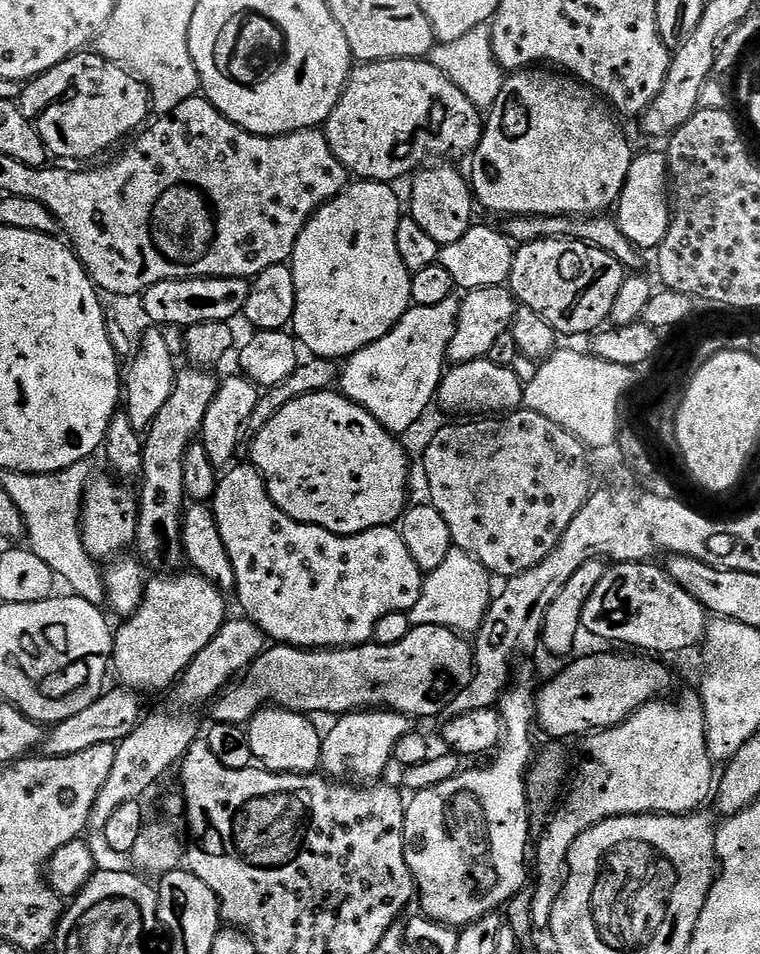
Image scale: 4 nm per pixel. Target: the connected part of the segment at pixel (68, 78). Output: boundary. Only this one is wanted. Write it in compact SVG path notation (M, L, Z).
M84 58L66 59L25 83L24 93L18 96L24 117L36 125L49 153L64 160L88 160L114 147L123 136L131 137L150 116L148 89L123 64L91 64L80 59Z

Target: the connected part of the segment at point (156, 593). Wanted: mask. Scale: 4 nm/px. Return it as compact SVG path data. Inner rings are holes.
M195 571L186 572L153 575L145 583L144 600L140 603L138 610L121 623L124 624L121 628L115 629L111 667L114 669L114 676L124 683L121 685L133 693L164 691L167 693L183 676L185 670L190 666L190 662L194 662L194 658L198 658L198 653L207 646L210 638L214 638L214 634L218 634L218 630L229 615L228 608L224 605L225 593L220 592L210 582L206 582L206 578L202 578Z

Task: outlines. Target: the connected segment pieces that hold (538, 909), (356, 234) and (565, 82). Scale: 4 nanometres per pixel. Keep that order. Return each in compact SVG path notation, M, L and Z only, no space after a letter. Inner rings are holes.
M699 691L684 692L676 701L668 700L669 698L657 698L651 700L648 704L642 705L638 711L625 718L621 724L613 724L610 728L597 730L583 737L584 753L580 756L580 761L576 764L576 777L571 777L570 783L567 785L566 791L563 793L562 799L559 801L558 807L552 814L547 826L544 828L544 833L540 840L534 844L534 883L532 889L532 905L530 906L530 914L532 915L533 929L542 930L548 928L548 923L552 917L552 907L554 902L560 896L564 889L564 878L568 870L568 855L574 846L574 842L578 842L580 835L586 830L593 828L598 822L609 820L615 816L650 816L659 814L662 816L686 816L697 810L703 809L704 803L709 803L710 797L714 792L714 776L712 780L712 767L714 761L707 750L707 726L706 718L704 717L704 703L700 700Z
M357 179L355 182L349 183L348 187L343 192L338 193L333 200L323 204L308 219L308 225L304 227L302 234L298 234L298 242L290 257L290 267L294 274L294 290L296 291L296 309L292 315L290 328L297 341L303 347L305 344L312 351L309 353L313 357L339 361L341 358L352 356L358 350L378 342L378 338L382 338L410 310L412 304L412 273L402 262L402 254L398 254L396 235L398 234L398 222L402 219L402 212L400 212L400 200L392 188L395 187L388 182Z
M516 70L505 79L498 102L487 109L484 133L470 157L472 195L488 212L513 216L592 218L619 201L630 174L634 151L616 125L613 109L587 84L552 70Z

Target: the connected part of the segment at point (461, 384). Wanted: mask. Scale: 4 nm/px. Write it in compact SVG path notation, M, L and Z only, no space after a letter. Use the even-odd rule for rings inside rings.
M487 358L453 365L444 375L437 392L436 404L454 418L502 416L523 405L524 387L512 368L495 366Z

